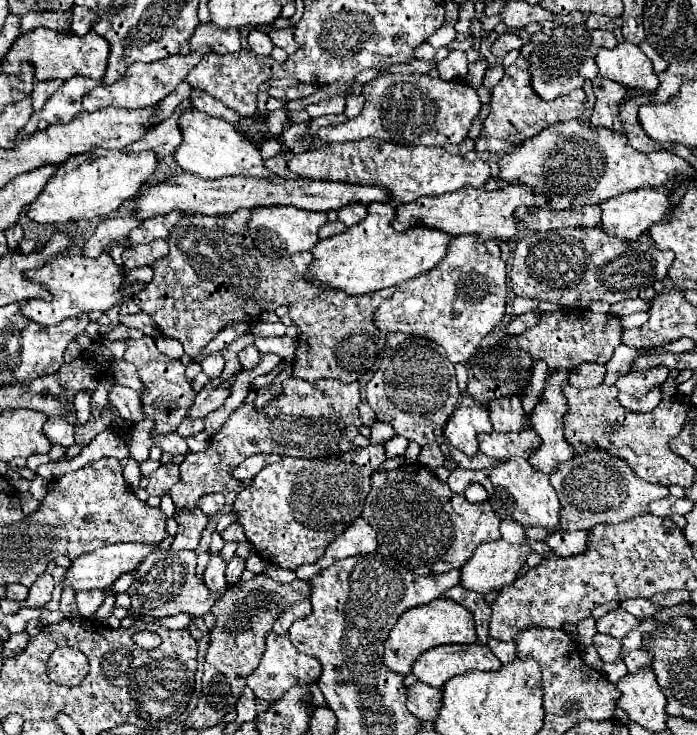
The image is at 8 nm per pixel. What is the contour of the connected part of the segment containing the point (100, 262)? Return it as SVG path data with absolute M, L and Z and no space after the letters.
M102 253L96 259L88 259L82 255L56 257L56 259L50 259L48 263L44 263L40 269L24 271L24 277L34 283L40 283L42 287L46 287L52 293L52 301L30 299L30 301L22 301L22 305L20 305L20 313L26 319L30 319L42 327L60 325L66 317L76 317L82 313L108 311L110 307L114 307L116 303L120 303L124 299L120 293L120 287L126 281L126 277L120 273L118 265L114 265L114 261L108 253Z

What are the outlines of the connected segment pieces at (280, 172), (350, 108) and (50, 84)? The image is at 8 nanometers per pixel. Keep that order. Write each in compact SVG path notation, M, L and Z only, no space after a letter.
M278 153L276 157L272 157L272 159L266 159L264 161L264 165L276 175L276 177L284 177L284 179L296 179L296 175L286 167L286 157L284 157L284 153Z
M350 95L348 101L346 101L346 109L344 109L344 115L350 119L350 117L356 117L360 113L360 107L364 105L364 97L362 95Z
M52 79L50 81L35 81L34 91L32 91L32 105L34 105L34 111L40 111L42 105L56 93L63 85L63 80Z

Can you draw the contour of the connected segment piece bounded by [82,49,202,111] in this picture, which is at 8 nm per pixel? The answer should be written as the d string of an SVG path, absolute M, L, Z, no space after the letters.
M202 49L200 51L192 51L190 55L172 55L154 63L134 63L126 69L126 75L116 81L114 85L108 87L96 87L88 93L88 97L84 97L84 109L86 111L98 111L104 107L126 107L126 109L140 109L140 107L154 107L158 105L168 93L172 93L176 89L176 85L180 85L188 71L202 59Z

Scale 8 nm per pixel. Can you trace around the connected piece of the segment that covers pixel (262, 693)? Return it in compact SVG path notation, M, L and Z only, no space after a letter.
M268 631L268 635L266 635L266 651L262 655L262 661L256 667L256 671L248 677L246 683L254 691L254 695L258 699L274 703L274 701L278 701L290 689L290 685L296 685L296 683L314 683L318 677L320 677L320 663L314 657L310 657L310 655L302 655L290 643L288 633L278 635L274 631Z

